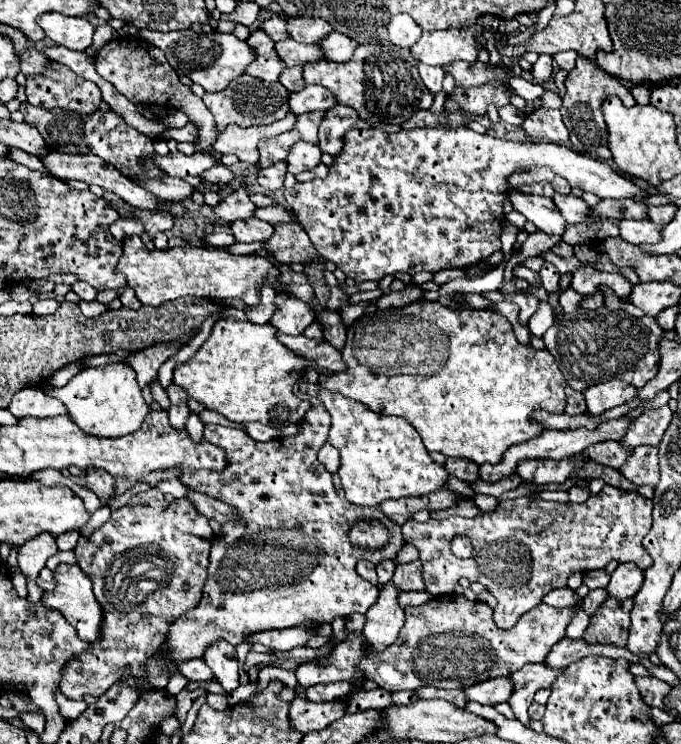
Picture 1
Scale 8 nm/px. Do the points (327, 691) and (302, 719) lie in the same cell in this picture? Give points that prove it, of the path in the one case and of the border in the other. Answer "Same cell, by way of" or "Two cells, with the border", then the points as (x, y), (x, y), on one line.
Two cells, with the border (302, 695), (306, 699), (309, 699), (311, 702), (314, 703), (330, 702), (331, 700), (334, 700), (338, 697), (347, 697)

